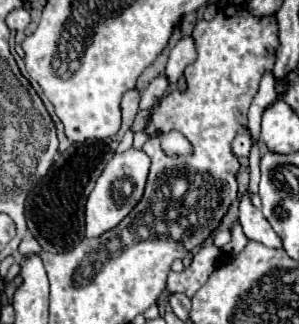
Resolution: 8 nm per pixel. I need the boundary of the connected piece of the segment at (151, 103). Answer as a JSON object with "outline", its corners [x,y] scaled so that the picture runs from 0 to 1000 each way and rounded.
{"outline":[[[548,231],[522,238],[522,244],[482,275],[482,287],[475,287],[475,306],[468,306],[468,343],[482,343],[482,336],[502,343],[508,330],[522,330],[522,318],[555,293],[555,281],[562,281],[562,256],[555,256]]]}

